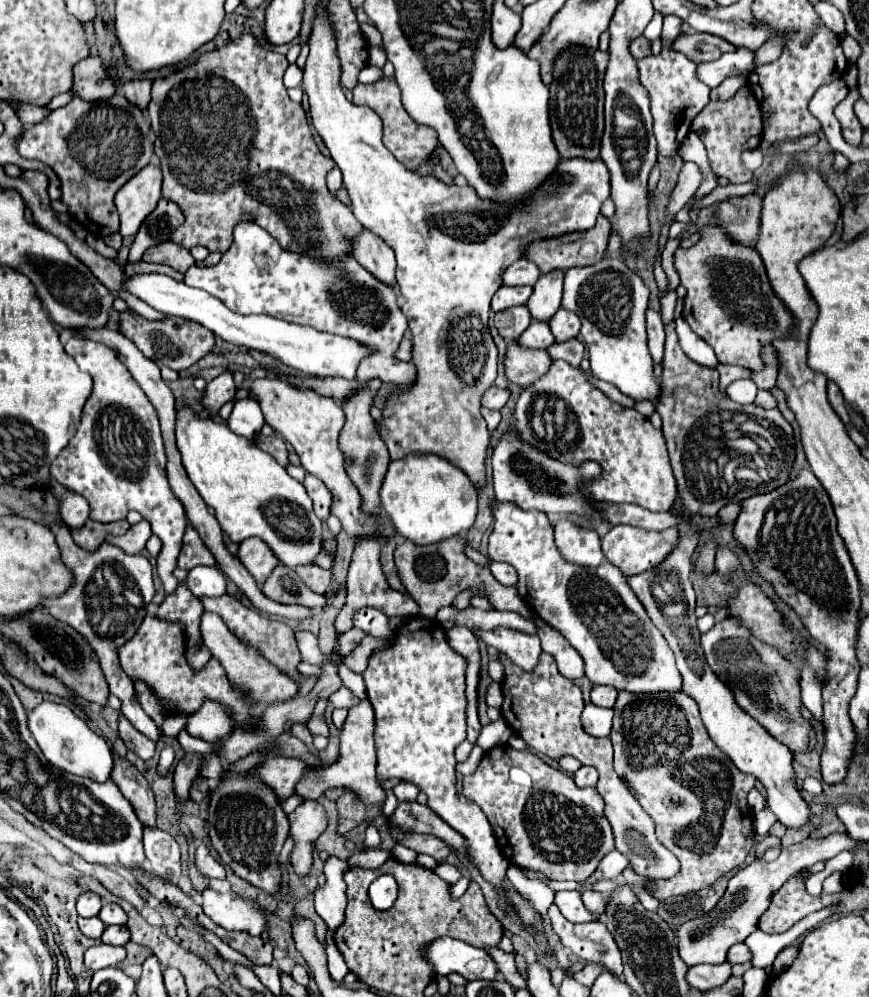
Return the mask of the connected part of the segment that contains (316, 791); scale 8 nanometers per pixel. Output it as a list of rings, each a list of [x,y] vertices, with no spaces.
[[[365,699],[359,705],[355,705],[353,709],[349,709],[349,717],[341,729],[341,743],[343,743],[343,753],[339,757],[337,763],[329,765],[329,767],[321,767],[321,769],[311,769],[307,767],[303,773],[303,781],[299,781],[299,785],[295,787],[295,793],[307,799],[317,801],[327,789],[331,787],[349,787],[353,789],[365,803],[383,803],[385,801],[385,791],[381,789],[381,785],[377,783],[375,777],[375,717],[373,717],[373,707],[371,703]]]

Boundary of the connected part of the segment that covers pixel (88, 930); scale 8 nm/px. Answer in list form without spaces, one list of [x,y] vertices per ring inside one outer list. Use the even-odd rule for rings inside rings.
[[[79,917],[79,929],[85,937],[91,937],[91,939],[99,939],[103,935],[103,929],[105,929],[105,923],[99,919],[99,917],[89,917],[89,919],[83,919]]]

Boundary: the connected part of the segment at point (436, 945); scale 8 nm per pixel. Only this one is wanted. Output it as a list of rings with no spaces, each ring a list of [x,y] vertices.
[[[437,939],[425,949],[425,957],[437,975],[459,973],[467,981],[471,979],[497,979],[497,965],[485,949],[471,947],[459,939]]]

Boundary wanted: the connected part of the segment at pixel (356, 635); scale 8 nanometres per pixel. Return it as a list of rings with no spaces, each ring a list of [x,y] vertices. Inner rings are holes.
[[[355,629],[355,631],[349,631],[349,635],[343,635],[339,639],[339,645],[341,645],[339,651],[341,651],[341,655],[349,655],[361,643],[363,637],[367,637],[367,633],[363,629]]]

